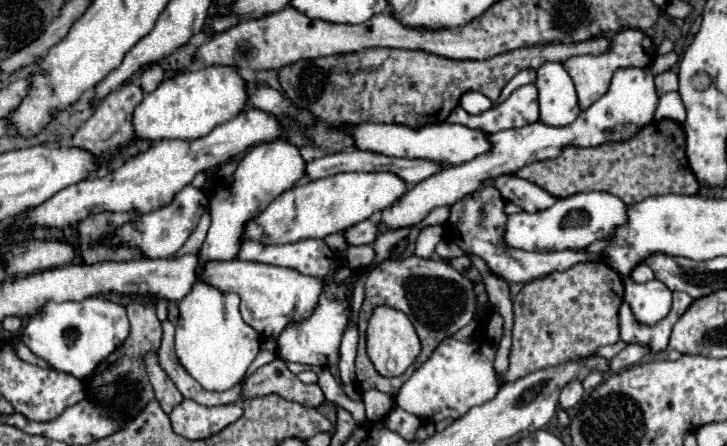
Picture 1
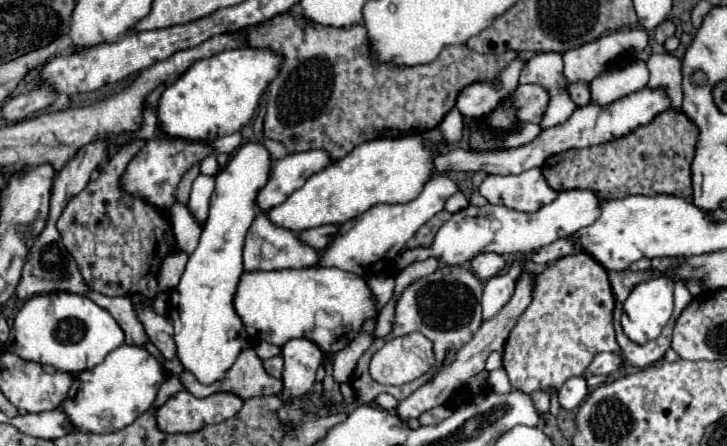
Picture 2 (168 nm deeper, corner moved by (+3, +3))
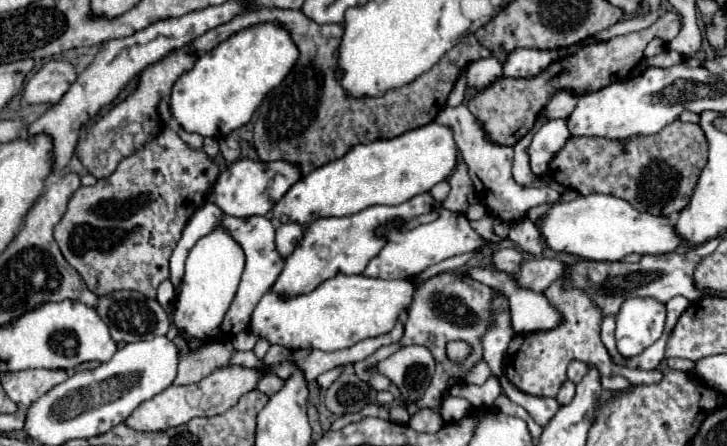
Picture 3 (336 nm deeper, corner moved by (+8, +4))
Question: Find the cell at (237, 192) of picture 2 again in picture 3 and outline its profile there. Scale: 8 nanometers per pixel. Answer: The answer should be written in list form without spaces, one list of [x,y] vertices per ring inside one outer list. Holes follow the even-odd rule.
[[[217,224],[191,248],[185,262],[185,276],[179,284],[179,292],[175,296],[171,312],[171,322],[181,336],[199,342],[221,336],[219,328],[237,292],[243,274],[243,264],[243,250],[239,248],[239,244],[235,244],[233,236],[227,232],[227,228],[223,228],[223,224]]]

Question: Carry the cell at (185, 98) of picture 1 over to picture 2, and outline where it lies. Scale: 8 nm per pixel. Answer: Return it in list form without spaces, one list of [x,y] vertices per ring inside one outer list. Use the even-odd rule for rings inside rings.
[[[242,47],[222,51],[214,57],[200,59],[176,83],[168,85],[162,93],[158,117],[164,131],[172,137],[190,139],[216,139],[236,133],[244,127],[260,103],[262,93],[272,79],[278,77],[284,57],[272,49]]]

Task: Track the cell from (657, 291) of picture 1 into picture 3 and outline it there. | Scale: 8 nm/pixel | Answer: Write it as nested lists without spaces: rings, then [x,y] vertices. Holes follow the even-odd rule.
[[[651,298],[625,300],[617,312],[617,350],[623,356],[637,356],[663,334],[665,304]]]

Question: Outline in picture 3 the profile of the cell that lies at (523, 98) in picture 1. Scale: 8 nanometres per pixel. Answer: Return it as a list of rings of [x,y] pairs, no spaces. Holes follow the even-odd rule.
[[[557,92],[545,104],[545,108],[541,112],[541,118],[543,116],[547,116],[547,118],[567,118],[573,112],[577,100],[579,100],[579,96],[575,96],[573,92]]]

